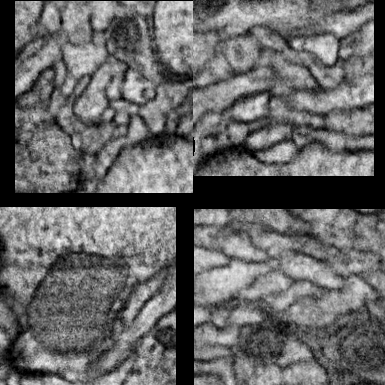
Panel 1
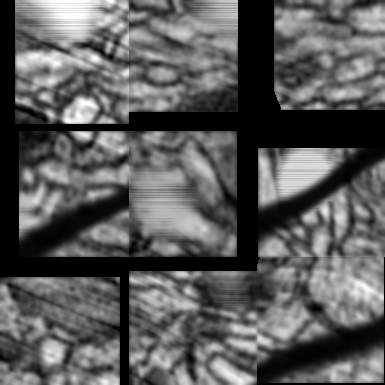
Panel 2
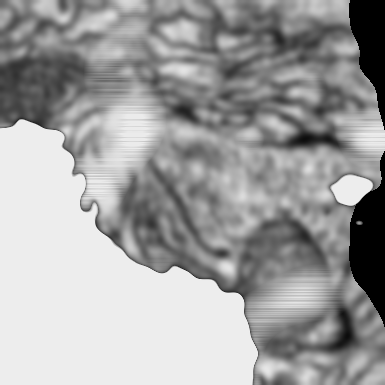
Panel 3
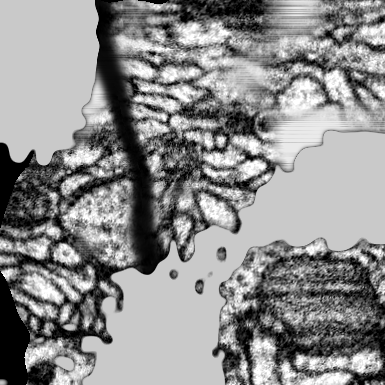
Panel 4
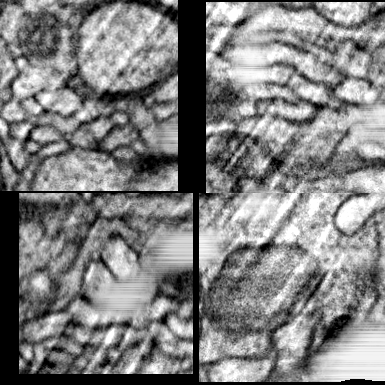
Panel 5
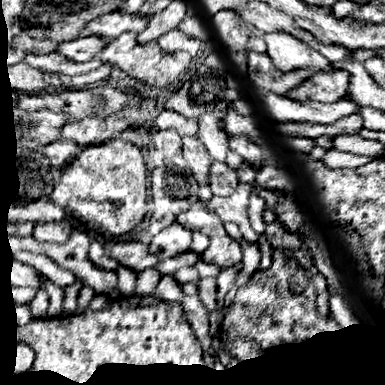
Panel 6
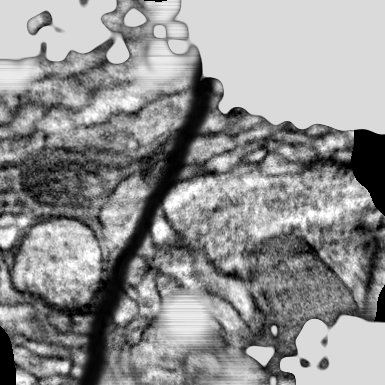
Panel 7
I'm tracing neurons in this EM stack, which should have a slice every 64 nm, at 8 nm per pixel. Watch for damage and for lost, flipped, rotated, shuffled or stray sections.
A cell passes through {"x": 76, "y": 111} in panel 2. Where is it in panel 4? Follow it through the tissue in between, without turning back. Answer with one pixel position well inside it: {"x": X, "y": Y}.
{"x": 301, "y": 97}

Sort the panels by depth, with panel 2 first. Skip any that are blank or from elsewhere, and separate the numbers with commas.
2, 5, 4, 6, 1, 7, 3

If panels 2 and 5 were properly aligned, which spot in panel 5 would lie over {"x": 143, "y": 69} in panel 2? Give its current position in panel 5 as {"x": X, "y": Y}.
{"x": 276, "y": 52}

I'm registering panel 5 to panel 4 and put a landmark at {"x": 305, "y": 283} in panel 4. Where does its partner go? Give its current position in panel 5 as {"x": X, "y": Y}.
{"x": 275, "y": 270}

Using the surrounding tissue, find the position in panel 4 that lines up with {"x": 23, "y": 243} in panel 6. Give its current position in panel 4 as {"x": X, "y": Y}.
{"x": 33, "y": 259}

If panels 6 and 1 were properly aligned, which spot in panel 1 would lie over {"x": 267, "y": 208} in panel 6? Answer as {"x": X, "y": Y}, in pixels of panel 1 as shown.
{"x": 48, "y": 66}

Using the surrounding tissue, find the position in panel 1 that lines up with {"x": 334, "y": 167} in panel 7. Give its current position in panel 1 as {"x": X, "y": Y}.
{"x": 228, "y": 155}

